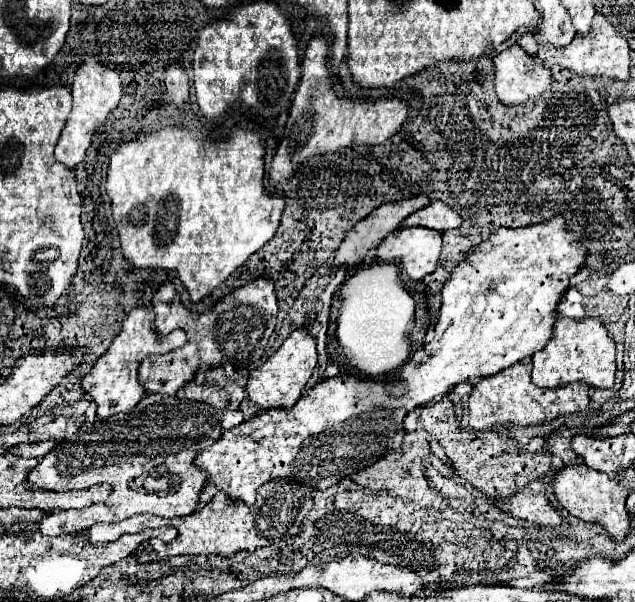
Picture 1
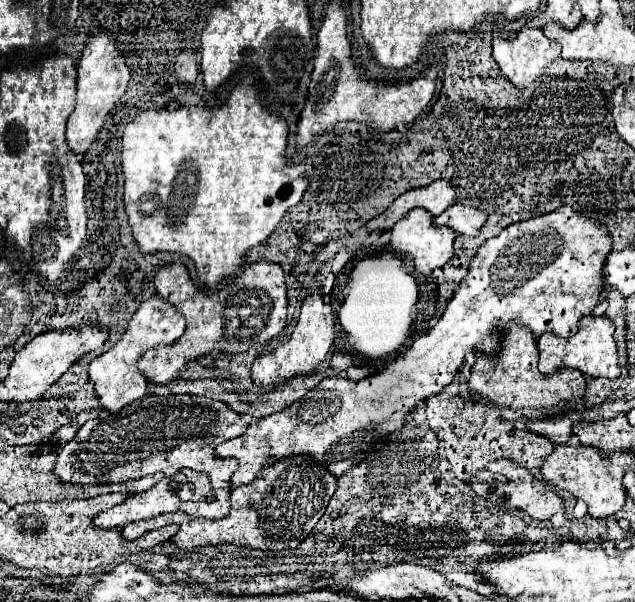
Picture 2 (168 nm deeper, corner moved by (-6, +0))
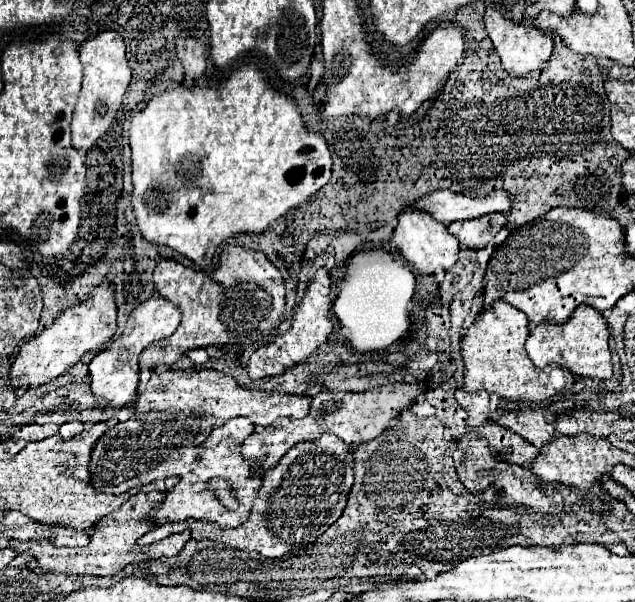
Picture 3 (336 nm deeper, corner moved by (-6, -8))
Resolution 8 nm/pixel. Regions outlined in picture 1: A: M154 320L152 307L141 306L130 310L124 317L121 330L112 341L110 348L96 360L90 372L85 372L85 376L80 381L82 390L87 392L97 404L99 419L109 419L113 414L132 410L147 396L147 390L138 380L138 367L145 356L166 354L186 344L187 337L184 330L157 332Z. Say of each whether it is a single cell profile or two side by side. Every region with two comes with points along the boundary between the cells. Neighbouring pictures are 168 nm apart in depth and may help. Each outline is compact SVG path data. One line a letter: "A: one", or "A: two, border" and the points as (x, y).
A: one

